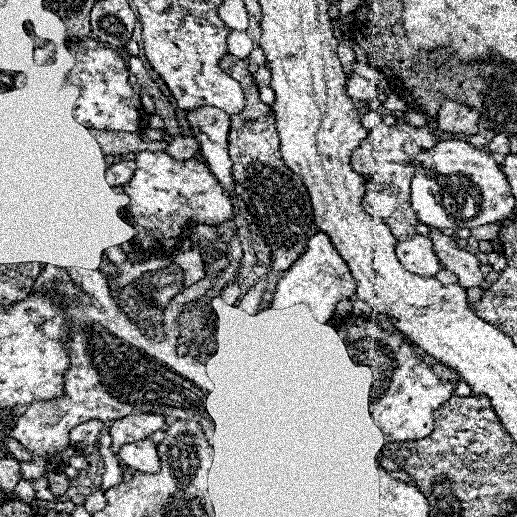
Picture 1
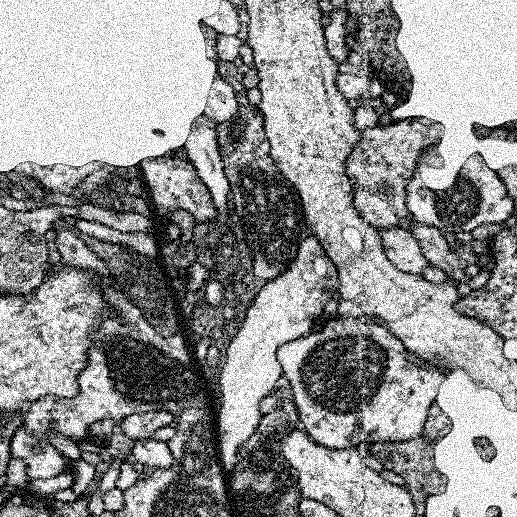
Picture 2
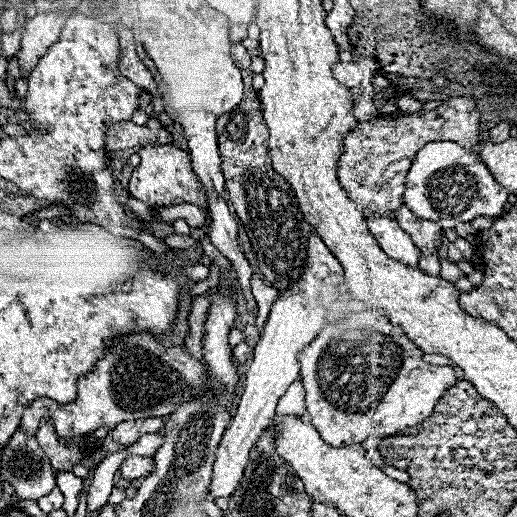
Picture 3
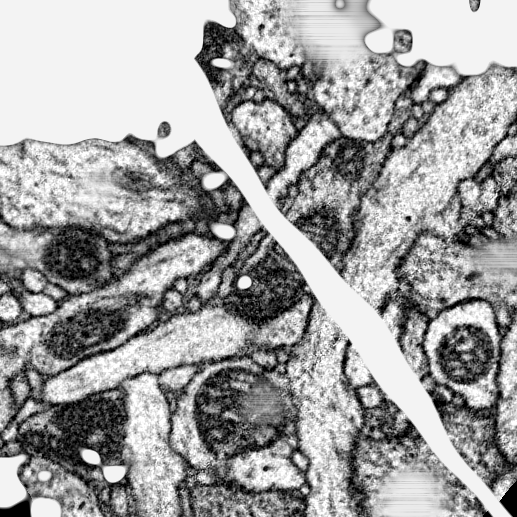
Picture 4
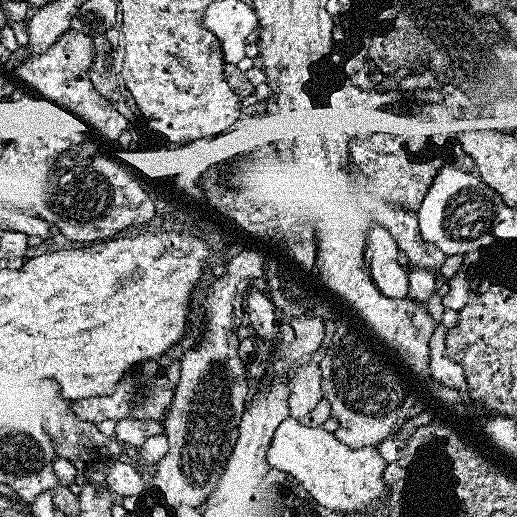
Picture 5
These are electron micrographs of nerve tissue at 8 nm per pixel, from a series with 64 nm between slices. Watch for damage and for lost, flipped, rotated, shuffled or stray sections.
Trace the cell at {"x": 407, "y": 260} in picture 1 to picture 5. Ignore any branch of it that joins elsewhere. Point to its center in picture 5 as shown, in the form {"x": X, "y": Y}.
{"x": 384, "y": 257}

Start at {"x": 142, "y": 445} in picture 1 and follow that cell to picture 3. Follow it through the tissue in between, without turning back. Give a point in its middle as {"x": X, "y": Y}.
{"x": 135, "y": 467}

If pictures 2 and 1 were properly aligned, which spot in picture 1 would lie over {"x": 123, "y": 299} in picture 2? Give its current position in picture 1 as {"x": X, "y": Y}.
{"x": 112, "y": 302}

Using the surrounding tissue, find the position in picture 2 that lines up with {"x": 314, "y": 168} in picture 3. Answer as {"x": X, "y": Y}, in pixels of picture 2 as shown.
{"x": 321, "y": 173}

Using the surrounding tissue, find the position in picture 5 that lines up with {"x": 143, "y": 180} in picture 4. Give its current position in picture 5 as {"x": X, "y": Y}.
{"x": 134, "y": 271}

